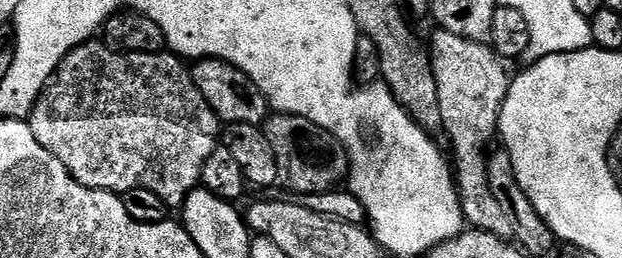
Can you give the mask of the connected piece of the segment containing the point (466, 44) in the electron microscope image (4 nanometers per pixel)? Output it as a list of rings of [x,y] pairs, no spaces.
[[[434,29],[433,43],[428,43],[427,53],[433,61],[435,72],[435,88],[439,88],[439,112],[444,133],[449,133],[449,142],[453,145],[451,166],[455,171],[457,195],[461,201],[461,214],[466,223],[474,230],[486,230],[498,234],[500,238],[508,239],[513,233],[511,220],[503,213],[503,208],[495,201],[491,193],[491,180],[487,180],[487,164],[489,163],[490,147],[485,147],[498,133],[497,121],[501,118],[501,109],[509,91],[511,74],[505,71],[506,63],[497,55],[492,45],[475,40],[467,40],[463,36],[455,36],[455,32]]]

